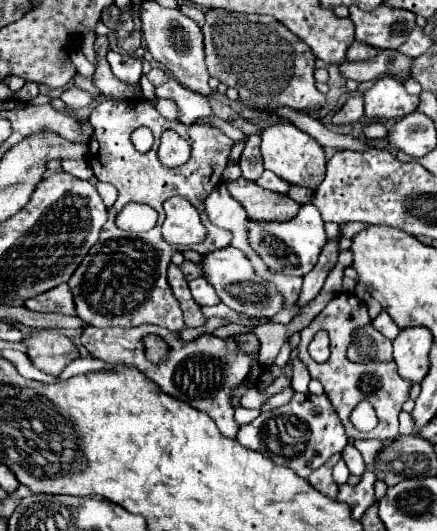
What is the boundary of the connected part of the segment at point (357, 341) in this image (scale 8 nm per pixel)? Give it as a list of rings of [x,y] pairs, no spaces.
[[[368,323],[352,335],[352,343],[348,345],[348,359],[356,363],[392,361],[392,341]]]

